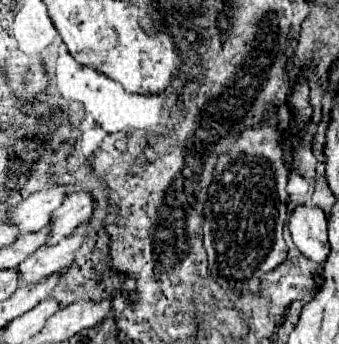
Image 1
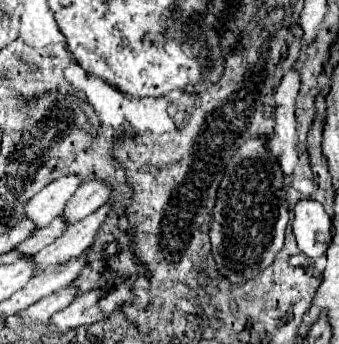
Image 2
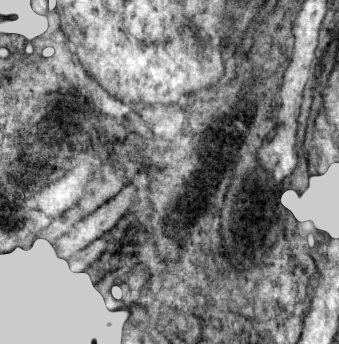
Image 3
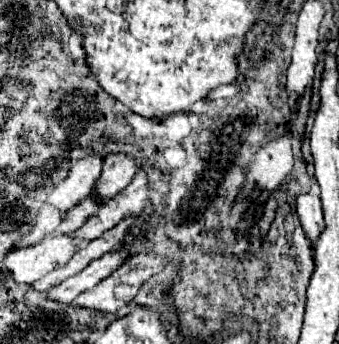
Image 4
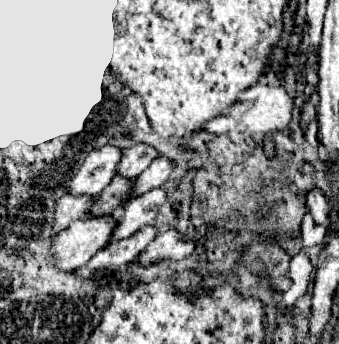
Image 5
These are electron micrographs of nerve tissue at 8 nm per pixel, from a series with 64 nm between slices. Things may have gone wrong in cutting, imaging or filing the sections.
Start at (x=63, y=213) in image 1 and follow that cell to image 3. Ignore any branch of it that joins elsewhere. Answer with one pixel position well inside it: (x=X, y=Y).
(x=105, y=184)

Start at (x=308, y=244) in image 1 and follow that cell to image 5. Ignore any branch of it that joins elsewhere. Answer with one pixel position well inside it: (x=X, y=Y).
(x=317, y=204)

